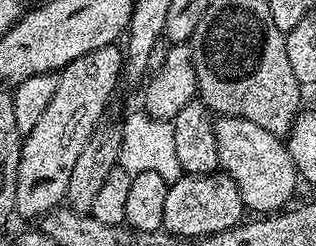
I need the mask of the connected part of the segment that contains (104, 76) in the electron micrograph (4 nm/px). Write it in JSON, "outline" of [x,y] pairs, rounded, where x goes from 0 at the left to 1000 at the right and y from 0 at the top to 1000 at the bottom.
{"outline":[[[367,179],[307,199],[297,215],[237,240],[180,313],[174,386],[149,419],[149,451],[123,500],[76,545],[60,646],[51,862],[79,882],[127,890],[184,846],[215,805],[225,679],[275,598],[275,565],[323,504],[320,472],[345,427],[389,313],[389,215]]]}

